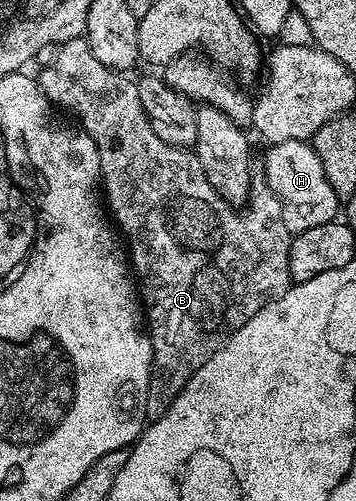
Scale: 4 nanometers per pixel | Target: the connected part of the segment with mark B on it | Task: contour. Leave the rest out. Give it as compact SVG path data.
M83 37L73 39L69 43L58 46L54 53L55 58L40 73L37 73L39 89L49 98L51 104L62 110L64 114L76 113L80 121L78 121L78 124L83 132L91 136L97 147L101 189L105 194L110 216L125 238L125 245L129 250L129 264L137 278L138 288L141 290L141 304L145 310L145 325L151 334L151 356L153 358L153 369L157 375L152 376L151 385L147 389L147 416L154 419L167 410L171 400L181 392L189 378L222 347L223 342L236 329L240 329L246 321L253 319L253 315L257 315L257 311L261 311L261 307L266 305L263 304L263 297L243 297L243 289L239 289L239 285L235 285L235 281L239 281L239 269L235 269L235 265L231 265L231 261L227 261L227 257L231 257L231 253L227 253L227 202L221 199L221 195L217 195L217 191L209 183L209 179L194 152L191 149L178 149L175 145L165 143L165 139L161 139L156 135L153 127L149 127L149 119L141 107L141 99L133 95L133 81L127 78L130 76L105 67L105 63L99 62L97 55L93 55L86 39Z

